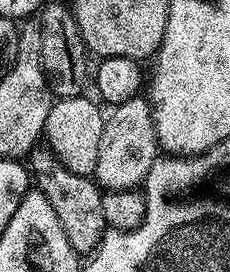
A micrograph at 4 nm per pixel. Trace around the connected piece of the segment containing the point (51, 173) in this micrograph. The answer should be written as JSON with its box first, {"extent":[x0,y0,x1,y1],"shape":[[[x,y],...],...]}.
{"extent":[27,142,107,254],"shape":[[[38,142],[29,151],[27,167],[36,191],[43,193],[47,202],[51,204],[51,210],[55,210],[55,215],[59,217],[59,226],[63,226],[67,242],[71,242],[71,246],[79,254],[92,253],[107,231],[101,202],[102,189],[96,179],[71,174],[71,170],[67,170],[67,166],[63,166],[63,162],[57,160],[45,142]]]}

